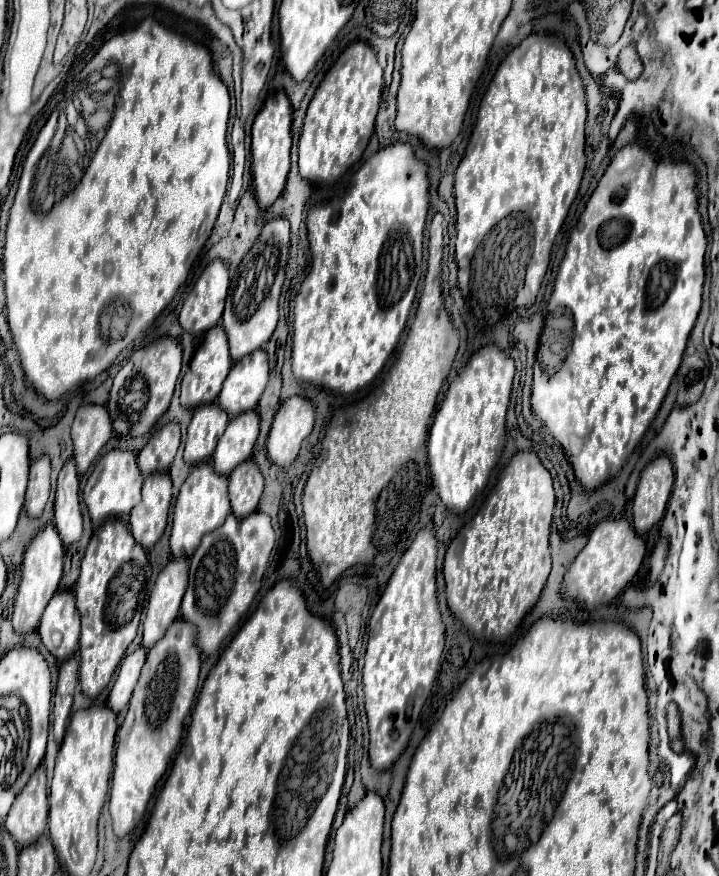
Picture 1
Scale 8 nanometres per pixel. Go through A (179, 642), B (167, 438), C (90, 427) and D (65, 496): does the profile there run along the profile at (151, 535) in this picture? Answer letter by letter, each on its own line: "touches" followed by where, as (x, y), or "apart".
A: apart
B: touches (156, 471)
C: apart
D: apart

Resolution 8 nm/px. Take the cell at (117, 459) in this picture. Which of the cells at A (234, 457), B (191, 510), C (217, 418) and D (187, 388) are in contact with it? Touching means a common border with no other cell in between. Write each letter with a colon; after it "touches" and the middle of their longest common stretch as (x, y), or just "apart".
A: apart
B: apart
C: apart
D: apart

